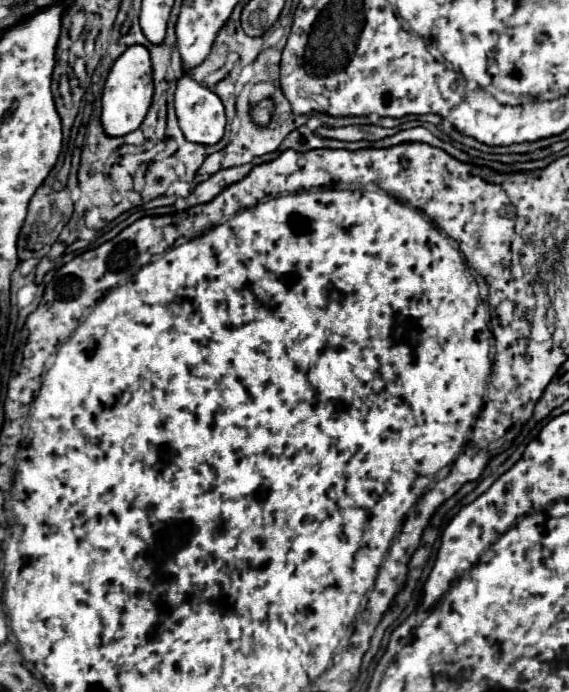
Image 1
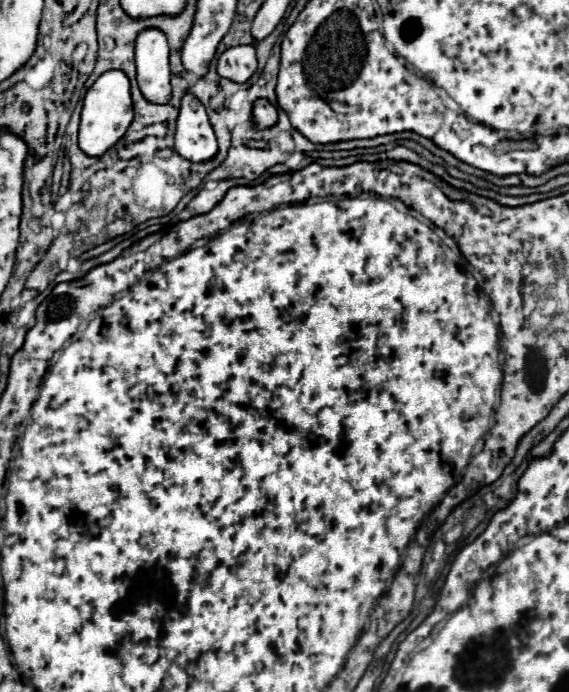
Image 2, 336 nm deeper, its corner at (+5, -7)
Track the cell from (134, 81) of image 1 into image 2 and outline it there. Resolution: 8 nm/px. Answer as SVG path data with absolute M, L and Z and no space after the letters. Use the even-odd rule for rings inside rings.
M109 70L97 78L89 88L83 102L81 126L79 126L79 148L89 156L103 156L111 146L115 146L133 120L133 100L129 78L119 70Z

